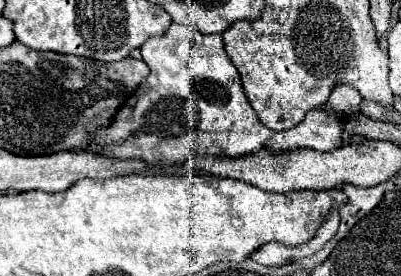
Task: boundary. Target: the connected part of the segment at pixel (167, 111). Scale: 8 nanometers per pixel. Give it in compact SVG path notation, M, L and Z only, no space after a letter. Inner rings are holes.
M173 23L169 31L163 37L153 37L141 47L143 61L151 67L149 77L137 87L137 91L125 101L125 105L115 115L115 123L107 129L95 131L93 143L97 145L97 151L109 157L117 159L145 159L149 165L175 165L183 163L193 155L217 155L217 157L245 157L259 149L269 151L293 151L301 147L311 147L315 151L333 151L341 145L341 133L343 133L343 121L327 115L323 109L313 109L307 113L307 117L289 131L273 131L267 129L255 115L253 107L249 105L243 87L241 77L227 57L223 49L223 37L221 35L205 35L193 25L179 25Z

